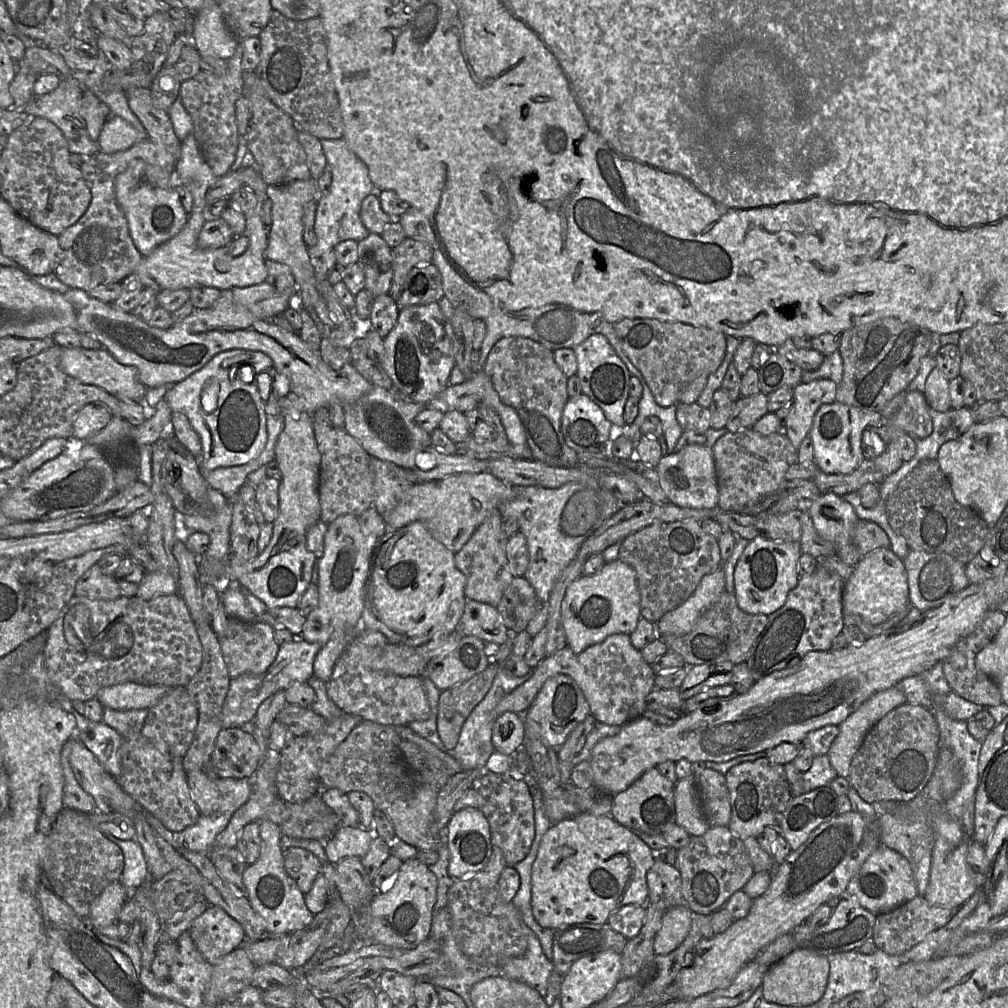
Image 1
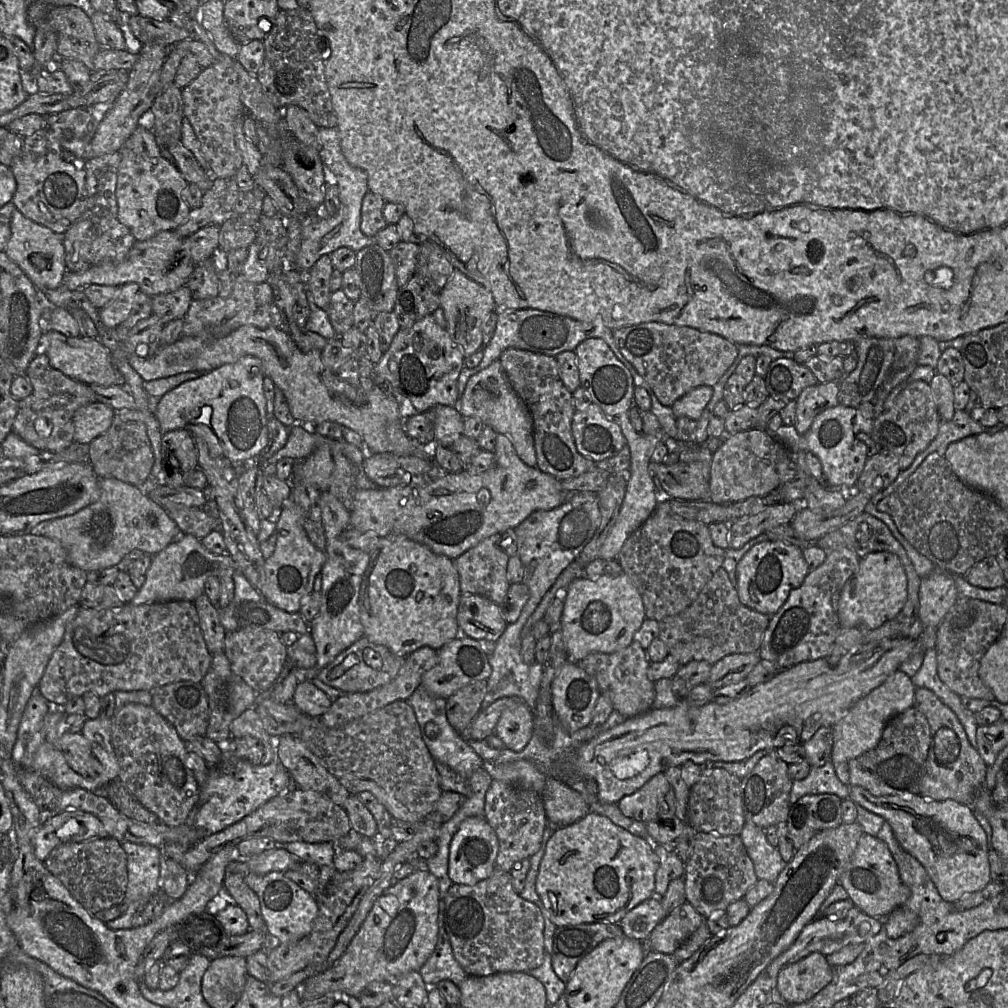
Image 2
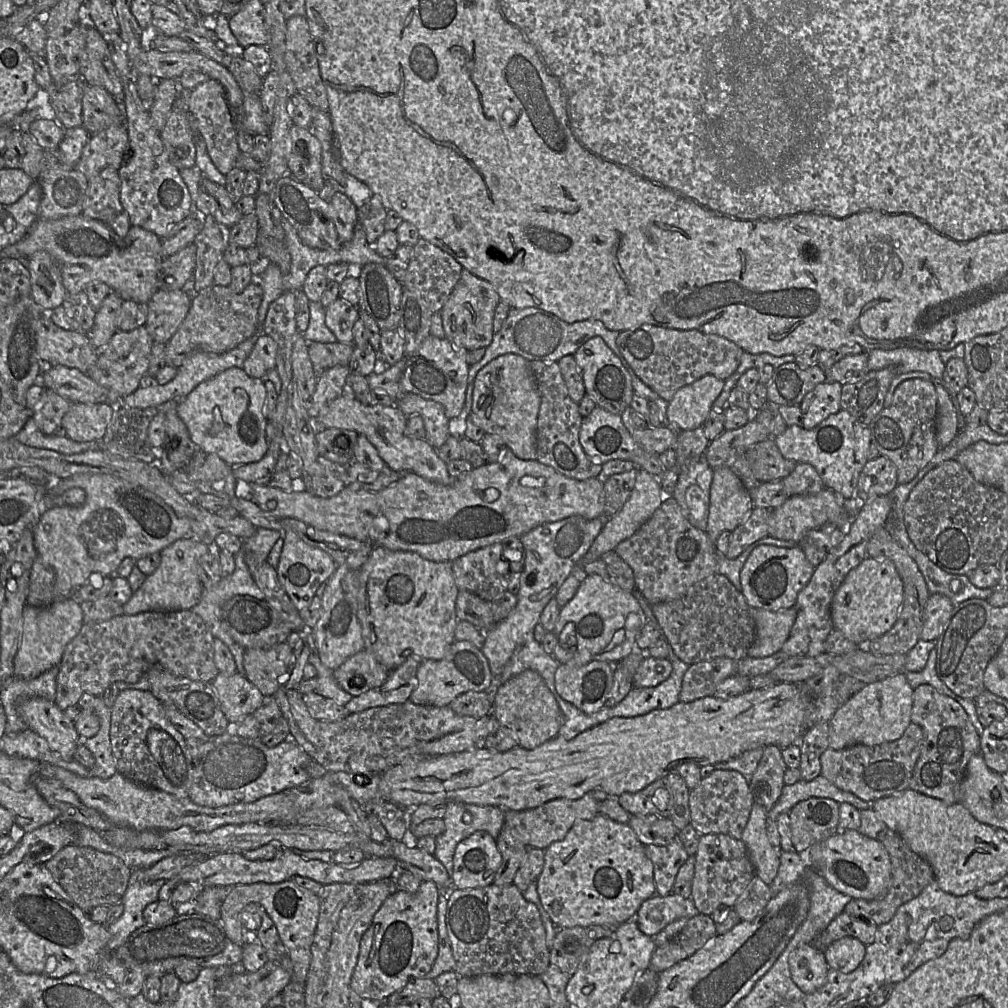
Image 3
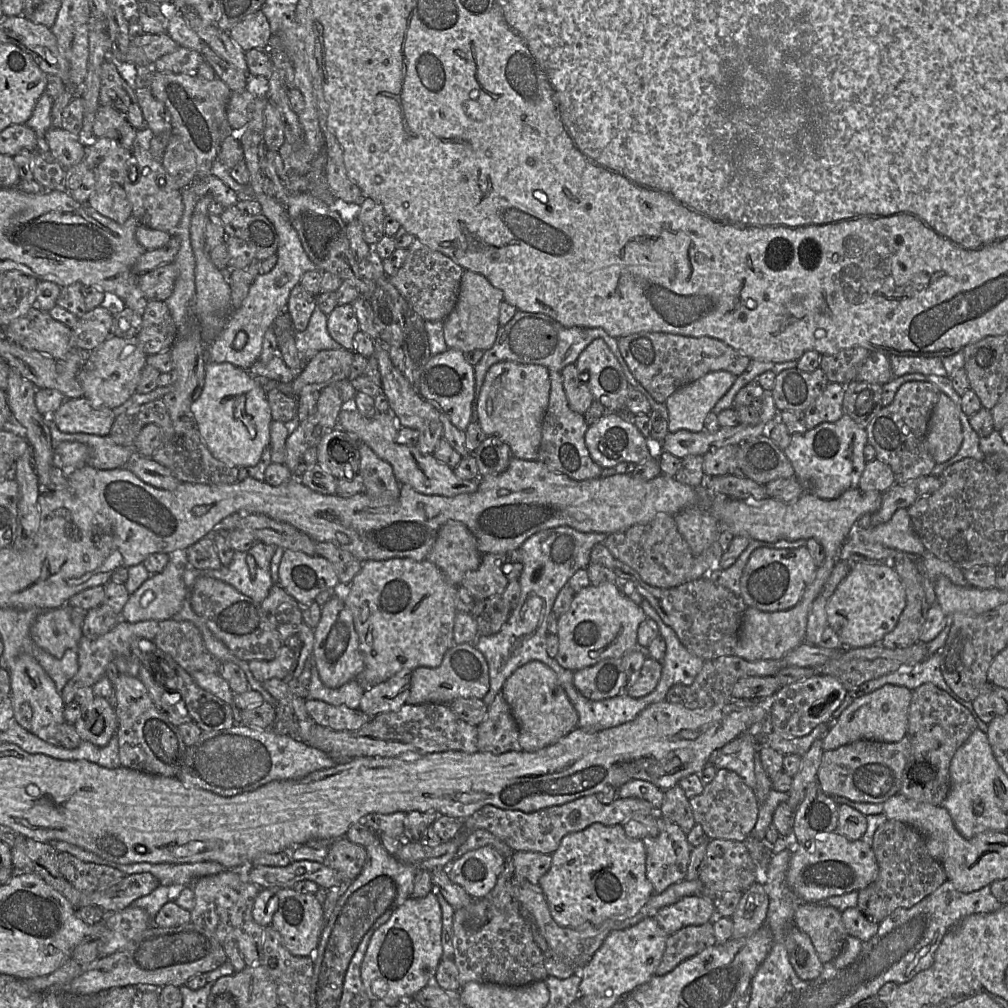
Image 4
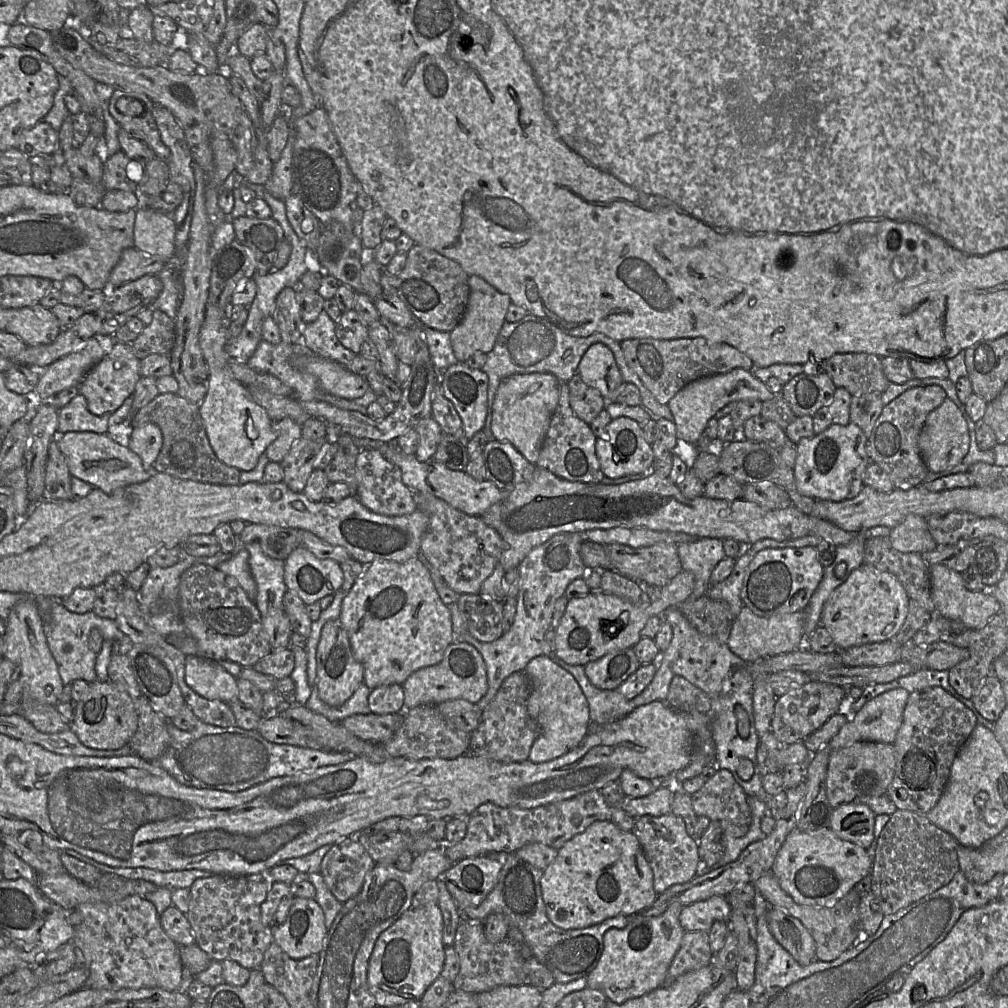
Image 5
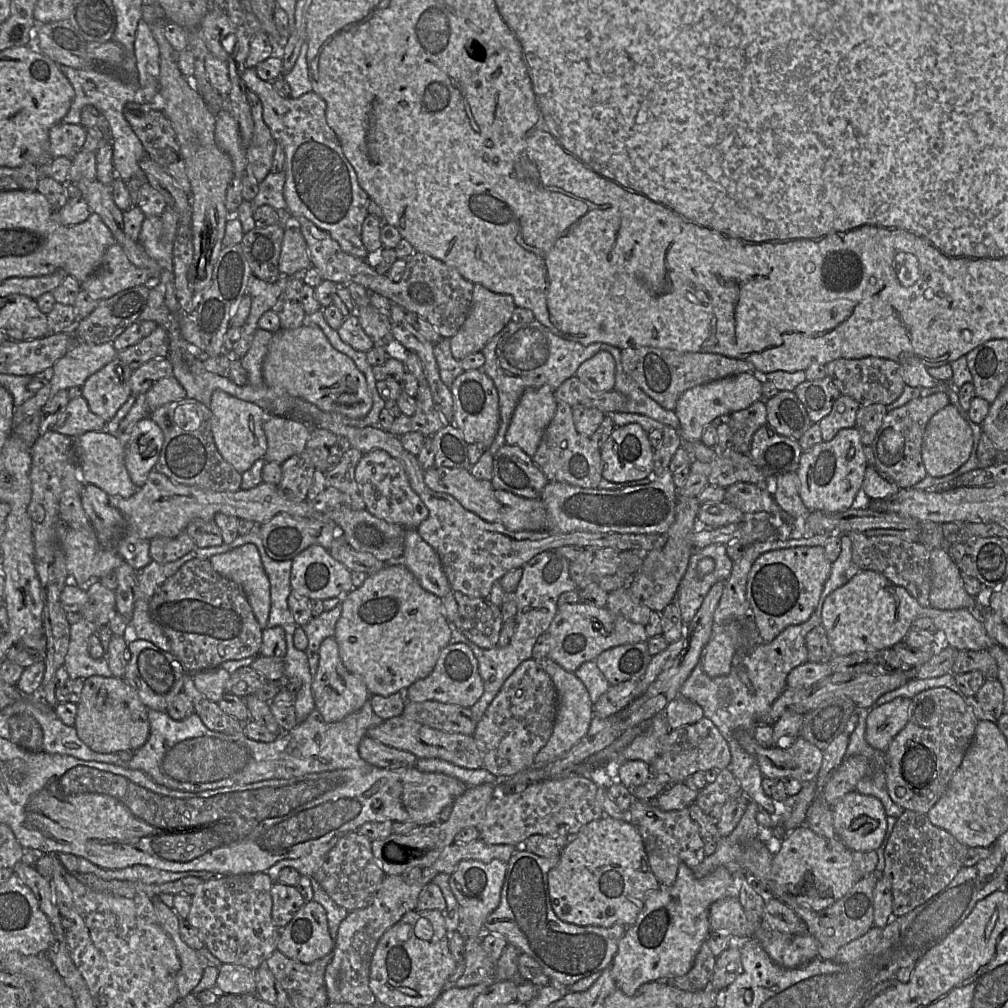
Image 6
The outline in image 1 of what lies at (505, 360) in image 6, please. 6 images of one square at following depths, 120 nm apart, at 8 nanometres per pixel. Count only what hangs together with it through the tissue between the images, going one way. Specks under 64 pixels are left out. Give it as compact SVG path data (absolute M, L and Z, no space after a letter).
M439 247L434 248L432 263L442 276L444 296L454 309L461 309L473 319L482 319L486 323L486 335L480 348L480 357L473 373L481 372L495 343L504 337L518 336L532 339L554 351L560 348L575 348L593 334L606 337L616 354L625 363L632 363L623 352L614 325L608 322L600 312L581 312L564 304L547 304L542 307L529 307L519 311L508 311L494 303L490 296L469 284L448 261Z

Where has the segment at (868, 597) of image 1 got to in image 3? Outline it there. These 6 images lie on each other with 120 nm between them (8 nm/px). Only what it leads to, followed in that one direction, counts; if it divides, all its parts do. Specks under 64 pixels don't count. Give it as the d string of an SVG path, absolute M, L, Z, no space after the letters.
M866 557L853 568L836 591L831 603L834 629L858 646L880 637L895 624L903 605L903 582L888 559Z

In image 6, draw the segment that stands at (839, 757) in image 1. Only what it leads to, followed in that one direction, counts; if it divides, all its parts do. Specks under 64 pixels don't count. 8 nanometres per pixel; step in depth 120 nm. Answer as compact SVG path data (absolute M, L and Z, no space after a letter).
M898 697L869 709L866 723L866 741L874 749L887 749L893 738L904 728L910 714L911 699Z

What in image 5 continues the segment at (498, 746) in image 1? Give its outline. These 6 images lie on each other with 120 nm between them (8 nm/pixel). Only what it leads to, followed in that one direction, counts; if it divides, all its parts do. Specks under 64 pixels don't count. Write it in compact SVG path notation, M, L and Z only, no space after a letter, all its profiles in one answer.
M537 656L525 667L530 682L527 712L540 728L528 759L539 763L552 760L576 747L591 730L587 699L574 676L548 656Z

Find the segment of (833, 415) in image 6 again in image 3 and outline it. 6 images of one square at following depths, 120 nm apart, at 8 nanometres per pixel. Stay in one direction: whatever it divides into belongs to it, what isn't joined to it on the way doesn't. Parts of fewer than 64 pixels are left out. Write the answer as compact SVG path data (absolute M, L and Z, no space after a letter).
M826 381L808 392L800 403L801 427L812 429L831 414L837 413L841 409L841 390L839 382Z

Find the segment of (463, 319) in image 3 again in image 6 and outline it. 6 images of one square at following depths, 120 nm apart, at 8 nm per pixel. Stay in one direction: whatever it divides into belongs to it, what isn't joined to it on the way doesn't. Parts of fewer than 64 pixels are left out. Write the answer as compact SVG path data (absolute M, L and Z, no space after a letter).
M474 284L469 314L459 331L450 338L452 356L460 361L470 354L481 352L485 345L511 321L515 308L511 295L495 293L481 284Z

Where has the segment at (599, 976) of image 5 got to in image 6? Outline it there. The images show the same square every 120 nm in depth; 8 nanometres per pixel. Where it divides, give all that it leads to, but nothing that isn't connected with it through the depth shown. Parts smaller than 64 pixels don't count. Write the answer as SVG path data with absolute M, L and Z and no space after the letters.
M680 863L673 885L659 886L648 896L634 924L627 927L619 940L617 952L609 966L616 988L630 996L644 983L687 973L711 931L711 904L732 895L734 879L725 866L717 867L703 878L696 878L692 869Z

